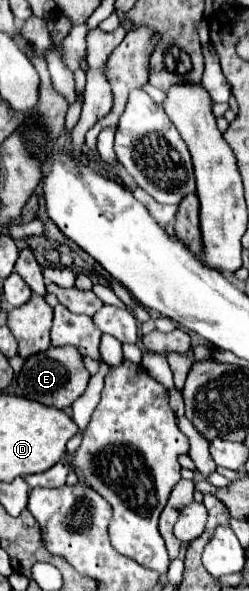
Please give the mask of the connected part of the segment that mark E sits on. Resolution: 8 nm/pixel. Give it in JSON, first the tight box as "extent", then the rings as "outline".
{"extent":[18,346,90,410],"outline":[[[50,346],[46,352],[38,352],[30,358],[26,358],[26,362],[18,374],[18,388],[20,388],[20,394],[28,400],[36,400],[40,404],[64,410],[64,408],[72,406],[72,402],[78,396],[84,394],[84,390],[88,386],[88,378],[90,378],[90,374],[84,368],[82,356],[76,348]]]}

